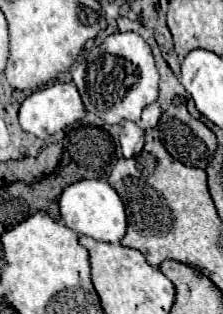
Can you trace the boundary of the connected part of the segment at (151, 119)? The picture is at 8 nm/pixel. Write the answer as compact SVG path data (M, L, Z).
M155 101L155 103L151 103L151 105L147 105L147 107L143 109L143 117L141 117L141 121L139 121L139 127L141 127L141 129L155 127L157 121L159 121L159 117L161 117L161 107L159 107L159 103Z

